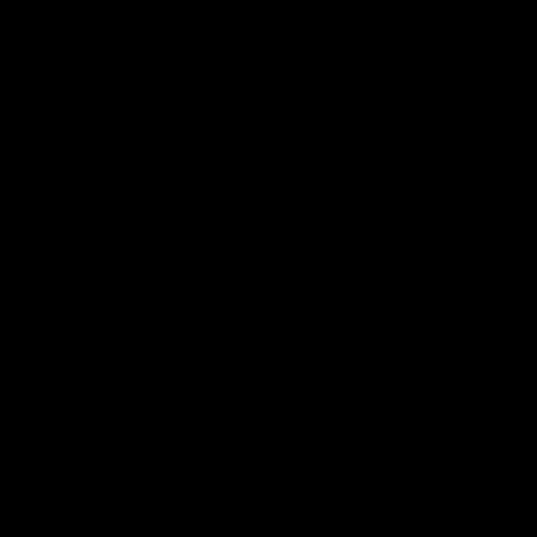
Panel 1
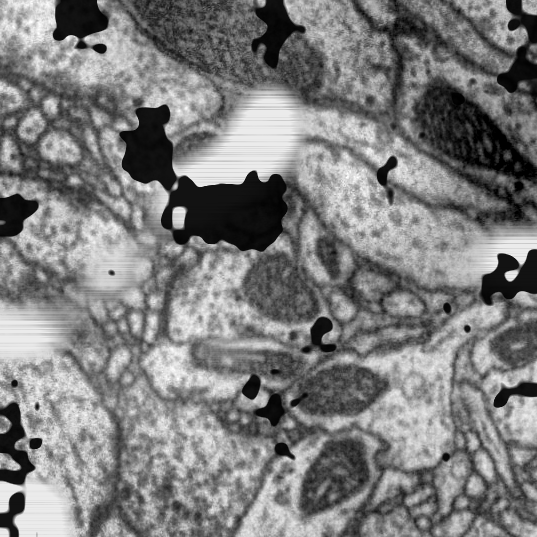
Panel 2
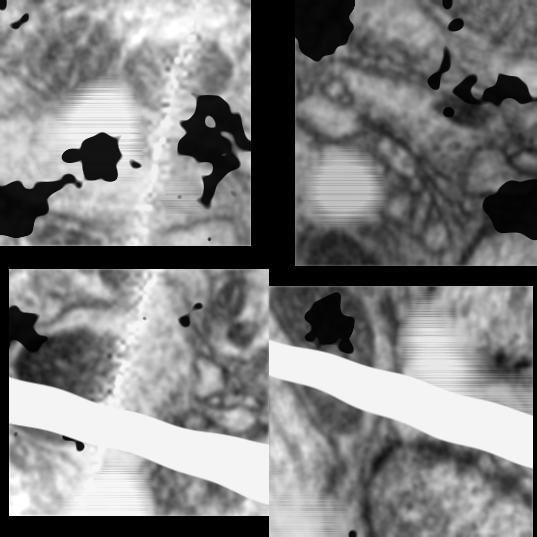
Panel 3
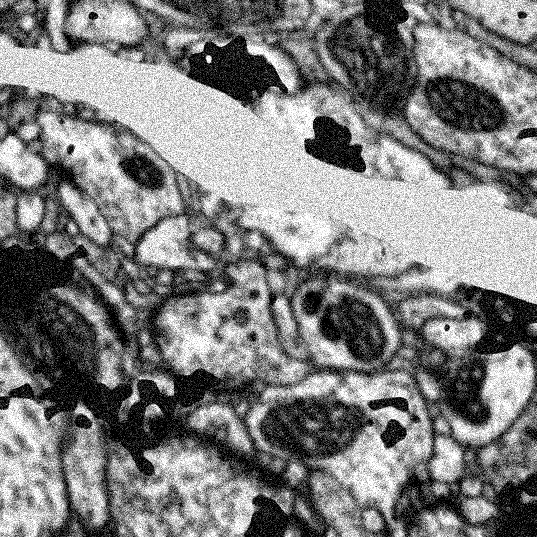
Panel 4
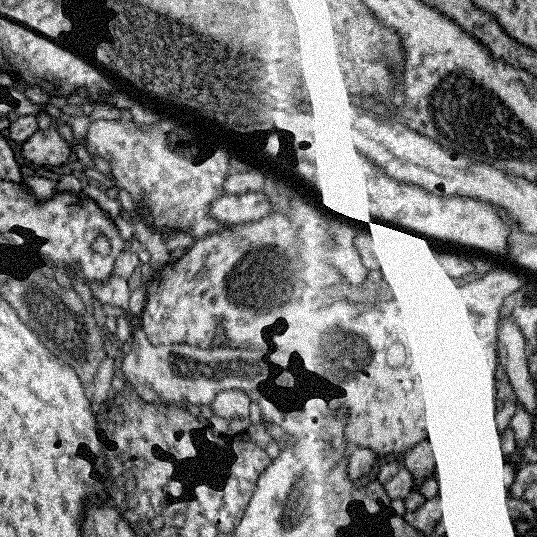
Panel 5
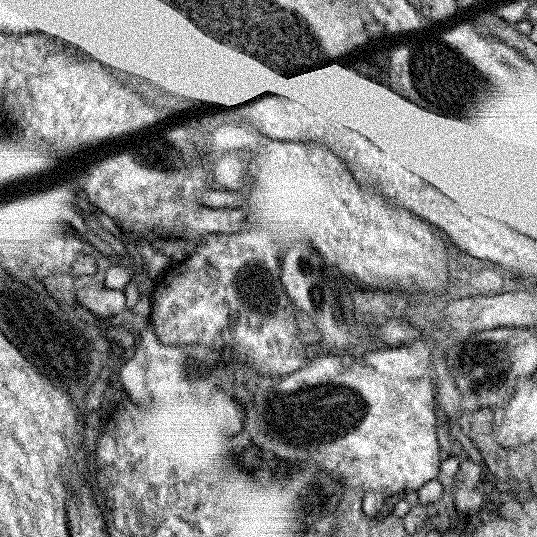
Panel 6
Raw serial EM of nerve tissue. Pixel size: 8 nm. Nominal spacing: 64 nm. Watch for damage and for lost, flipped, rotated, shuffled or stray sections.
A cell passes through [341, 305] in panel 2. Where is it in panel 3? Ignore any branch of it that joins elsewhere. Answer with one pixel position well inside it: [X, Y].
[48, 276]

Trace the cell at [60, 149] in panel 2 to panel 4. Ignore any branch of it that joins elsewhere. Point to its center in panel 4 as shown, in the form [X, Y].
[11, 158]

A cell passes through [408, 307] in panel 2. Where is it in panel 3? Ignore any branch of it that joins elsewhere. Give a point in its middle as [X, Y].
[195, 284]

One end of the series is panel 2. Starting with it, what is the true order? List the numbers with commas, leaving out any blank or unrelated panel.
2, 5, 6, 3, 4

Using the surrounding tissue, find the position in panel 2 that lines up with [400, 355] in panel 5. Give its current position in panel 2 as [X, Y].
[418, 386]

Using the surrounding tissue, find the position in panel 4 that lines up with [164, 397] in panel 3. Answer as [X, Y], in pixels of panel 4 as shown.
[407, 475]

